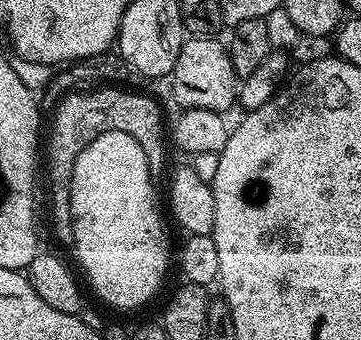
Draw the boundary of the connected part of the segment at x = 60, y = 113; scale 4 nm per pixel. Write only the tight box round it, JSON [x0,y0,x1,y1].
[45,86,167,246]

